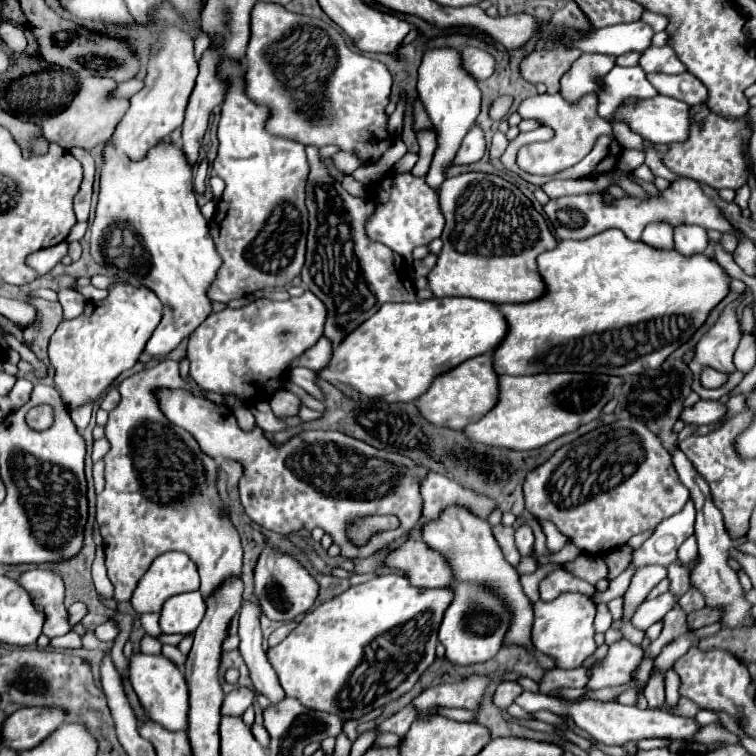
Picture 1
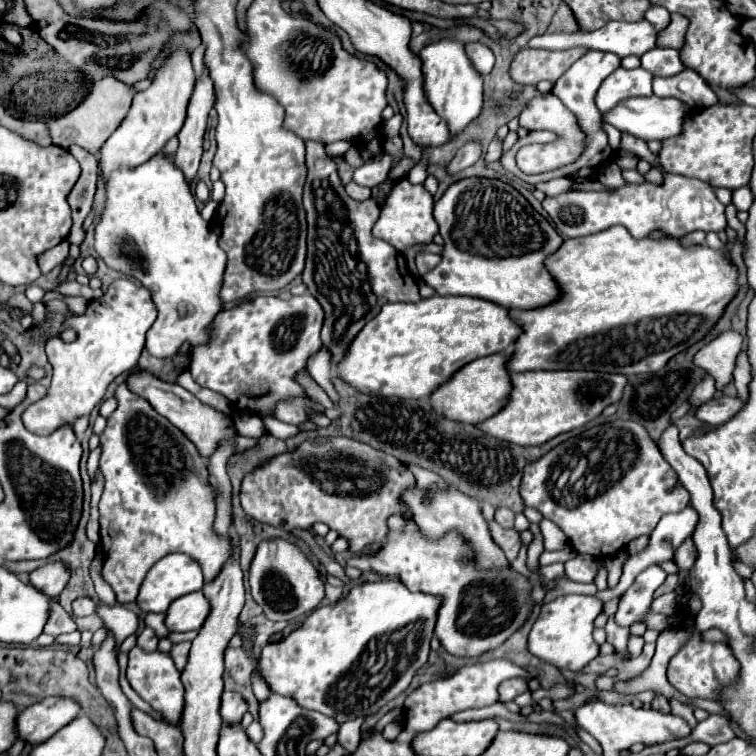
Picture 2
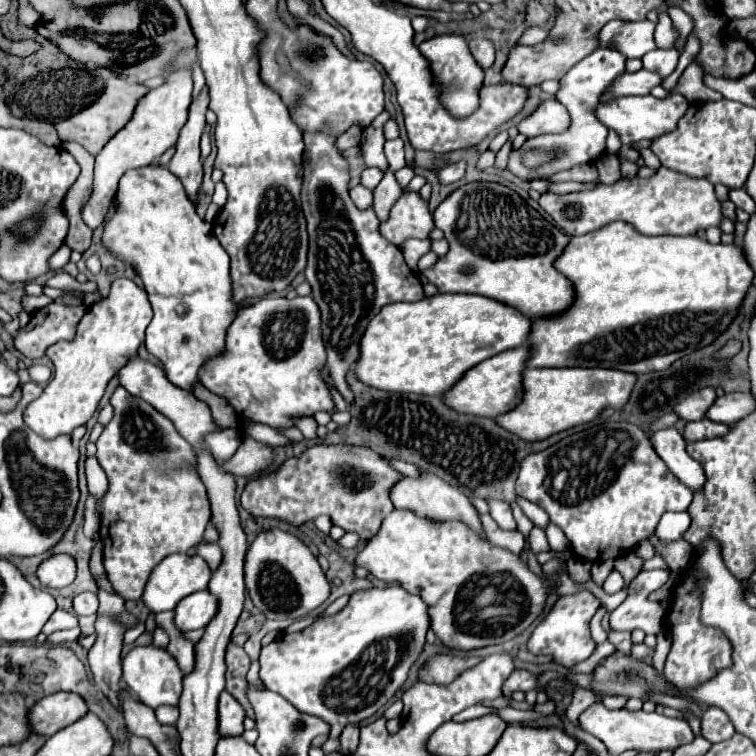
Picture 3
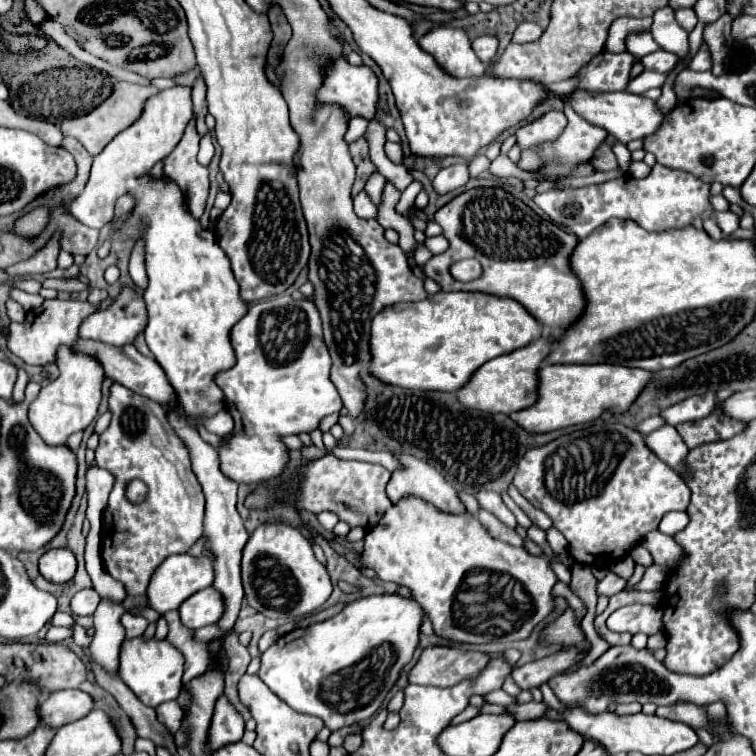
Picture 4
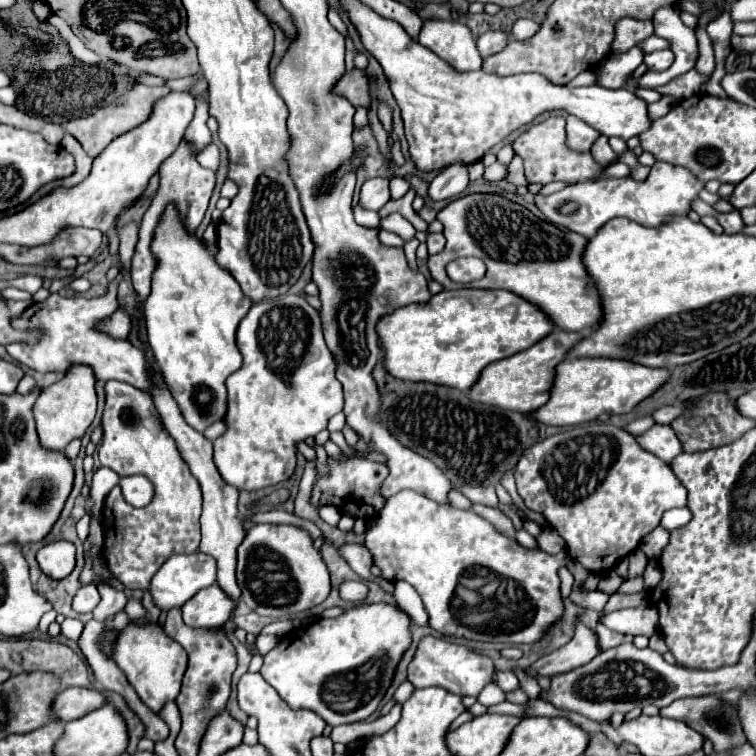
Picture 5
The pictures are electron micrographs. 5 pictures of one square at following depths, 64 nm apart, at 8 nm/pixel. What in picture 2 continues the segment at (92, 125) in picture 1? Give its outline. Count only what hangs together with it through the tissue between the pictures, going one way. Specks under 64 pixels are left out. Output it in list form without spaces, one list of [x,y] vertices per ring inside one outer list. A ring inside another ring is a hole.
[[[116,78],[96,80],[94,86],[92,86],[92,90],[88,92],[88,96],[72,112],[68,112],[68,114],[64,114],[64,116],[48,122],[52,144],[62,146],[62,148],[70,148],[72,144],[76,144],[76,146],[82,146],[84,150],[96,154],[102,148],[102,144],[110,138],[110,134],[124,120],[126,112],[130,110],[132,96],[134,96],[132,86],[122,84]]]

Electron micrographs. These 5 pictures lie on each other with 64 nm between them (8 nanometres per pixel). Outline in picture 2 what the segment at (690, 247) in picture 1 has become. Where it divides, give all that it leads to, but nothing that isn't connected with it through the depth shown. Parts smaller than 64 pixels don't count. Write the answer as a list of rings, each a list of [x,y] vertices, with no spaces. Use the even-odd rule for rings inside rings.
[[[694,230],[694,232],[688,232],[688,234],[684,234],[684,236],[678,238],[678,242],[680,242],[682,246],[704,244],[704,240],[706,240],[706,232],[702,232],[702,230]]]

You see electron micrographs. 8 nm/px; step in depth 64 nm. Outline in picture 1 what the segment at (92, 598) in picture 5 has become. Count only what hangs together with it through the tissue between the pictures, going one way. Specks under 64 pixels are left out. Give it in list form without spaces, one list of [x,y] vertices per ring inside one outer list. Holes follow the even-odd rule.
[[[76,602],[68,608],[68,622],[70,626],[76,626],[86,616],[86,606],[82,602]]]

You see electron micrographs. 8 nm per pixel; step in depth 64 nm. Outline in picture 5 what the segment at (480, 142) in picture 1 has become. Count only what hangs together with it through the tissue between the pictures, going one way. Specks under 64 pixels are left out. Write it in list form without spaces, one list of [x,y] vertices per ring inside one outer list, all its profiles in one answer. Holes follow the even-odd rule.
[[[452,164],[446,166],[432,182],[430,182],[430,190],[428,196],[432,200],[444,200],[444,198],[452,198],[460,192],[464,192],[464,188],[468,186],[468,168],[466,164]]]

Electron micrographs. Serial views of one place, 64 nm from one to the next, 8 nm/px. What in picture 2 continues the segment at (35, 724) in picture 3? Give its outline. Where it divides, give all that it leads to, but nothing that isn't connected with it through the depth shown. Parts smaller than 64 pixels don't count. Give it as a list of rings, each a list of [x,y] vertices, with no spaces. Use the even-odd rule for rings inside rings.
[[[46,698],[40,700],[16,716],[16,734],[24,744],[42,744],[62,726],[78,716],[80,708],[70,698]]]

